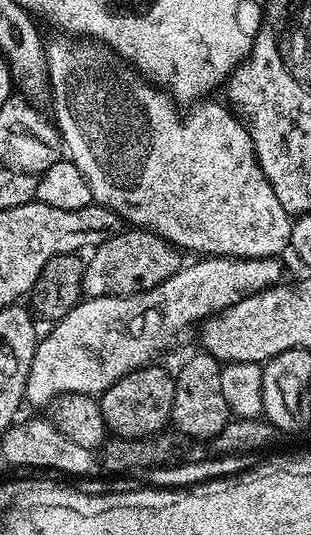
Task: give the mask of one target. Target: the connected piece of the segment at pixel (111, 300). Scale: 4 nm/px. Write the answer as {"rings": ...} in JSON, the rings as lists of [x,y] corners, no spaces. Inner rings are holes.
{"rings":[[[206,256],[195,260],[198,260],[195,264],[187,263],[176,274],[172,274],[172,278],[160,282],[160,286],[147,292],[137,292],[131,296],[92,296],[68,310],[68,314],[64,314],[51,327],[54,329],[47,336],[45,333],[38,341],[38,349],[34,352],[30,367],[30,379],[26,381],[25,403],[46,406],[57,396],[73,392],[85,396],[101,394],[111,388],[120,377],[136,371],[137,368],[147,367],[151,363],[150,355],[164,351],[181,332],[188,331],[190,327],[193,329],[199,322],[207,320],[216,312],[223,312],[245,296],[273,288],[283,279],[283,261],[272,256],[248,259]]]}

